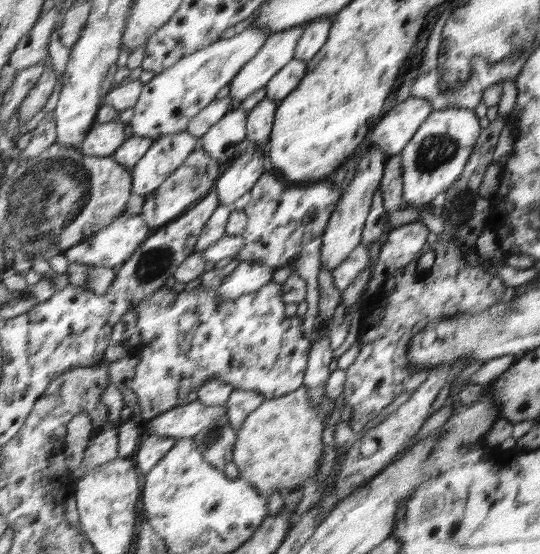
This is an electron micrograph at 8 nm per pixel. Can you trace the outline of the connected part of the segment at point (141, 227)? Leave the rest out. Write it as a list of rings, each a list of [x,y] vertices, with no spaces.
[[[126,213],[111,226],[107,226],[107,228],[89,238],[89,240],[70,249],[66,252],[66,255],[71,262],[82,262],[87,266],[94,265],[113,269],[119,264],[125,265],[137,253],[137,250],[140,250],[141,246],[144,246],[144,243],[152,237],[153,232],[152,226],[147,223],[142,213],[137,215]]]

